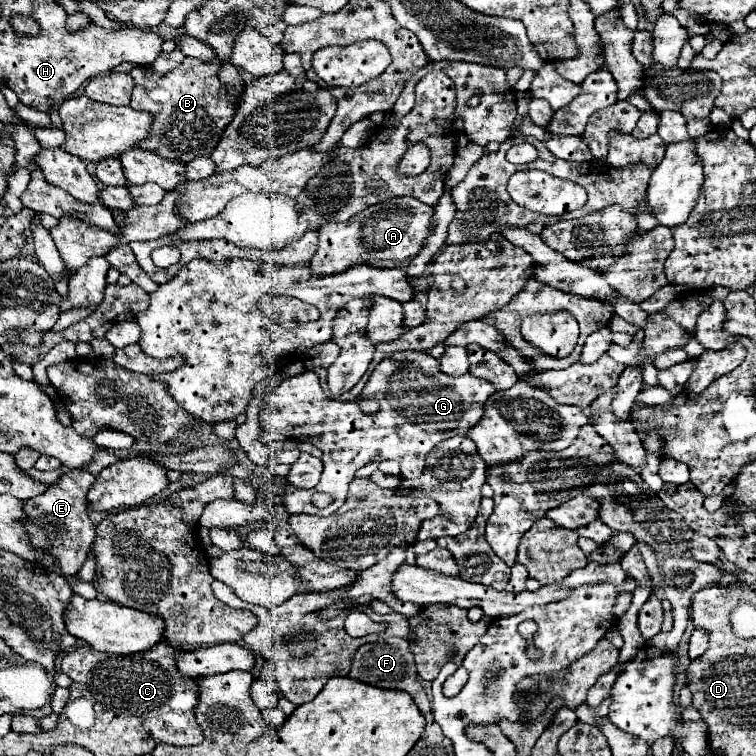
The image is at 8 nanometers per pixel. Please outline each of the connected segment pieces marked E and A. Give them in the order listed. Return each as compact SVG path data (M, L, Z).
M72 470L68 474L62 474L60 482L52 484L46 494L24 502L26 534L30 534L30 542L34 542L34 546L46 546L46 542L50 542L50 546L54 546L54 562L58 562L60 574L66 576L80 572L86 554L96 538L96 528L88 518L86 508L86 494L94 480L96 478L86 470Z
M394 198L384 204L374 204L366 212L352 216L346 222L332 222L318 230L318 250L310 262L314 276L340 274L356 264L372 264L374 260L404 262L414 258L426 244L432 230L434 208L418 202L416 198Z

